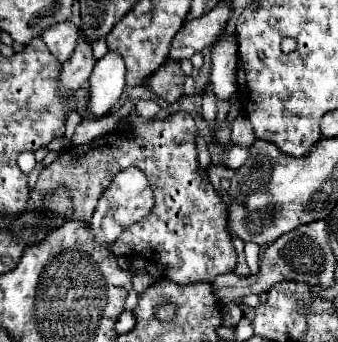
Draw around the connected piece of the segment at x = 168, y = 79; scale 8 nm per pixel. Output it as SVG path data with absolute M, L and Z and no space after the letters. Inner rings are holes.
M169 59L165 65L161 65L161 69L157 69L157 73L153 73L151 91L163 97L165 101L173 103L183 95L183 79L185 73L181 71L179 61Z

